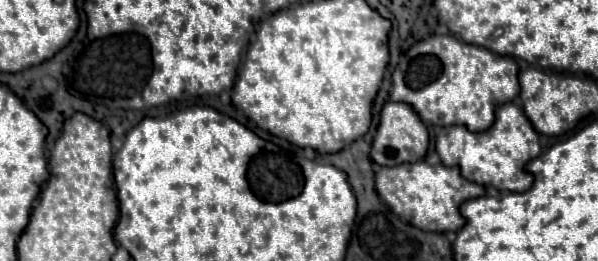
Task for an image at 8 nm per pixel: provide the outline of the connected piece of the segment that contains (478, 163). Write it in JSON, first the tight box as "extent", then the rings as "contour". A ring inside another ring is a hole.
{"extent":[435,104,541,192],"contour":[[[503,104],[497,108],[495,124],[485,132],[469,132],[463,126],[443,128],[435,138],[435,148],[441,162],[445,166],[457,166],[465,180],[509,192],[527,192],[531,188],[533,176],[525,172],[525,164],[541,152],[539,134],[515,104]]]}

